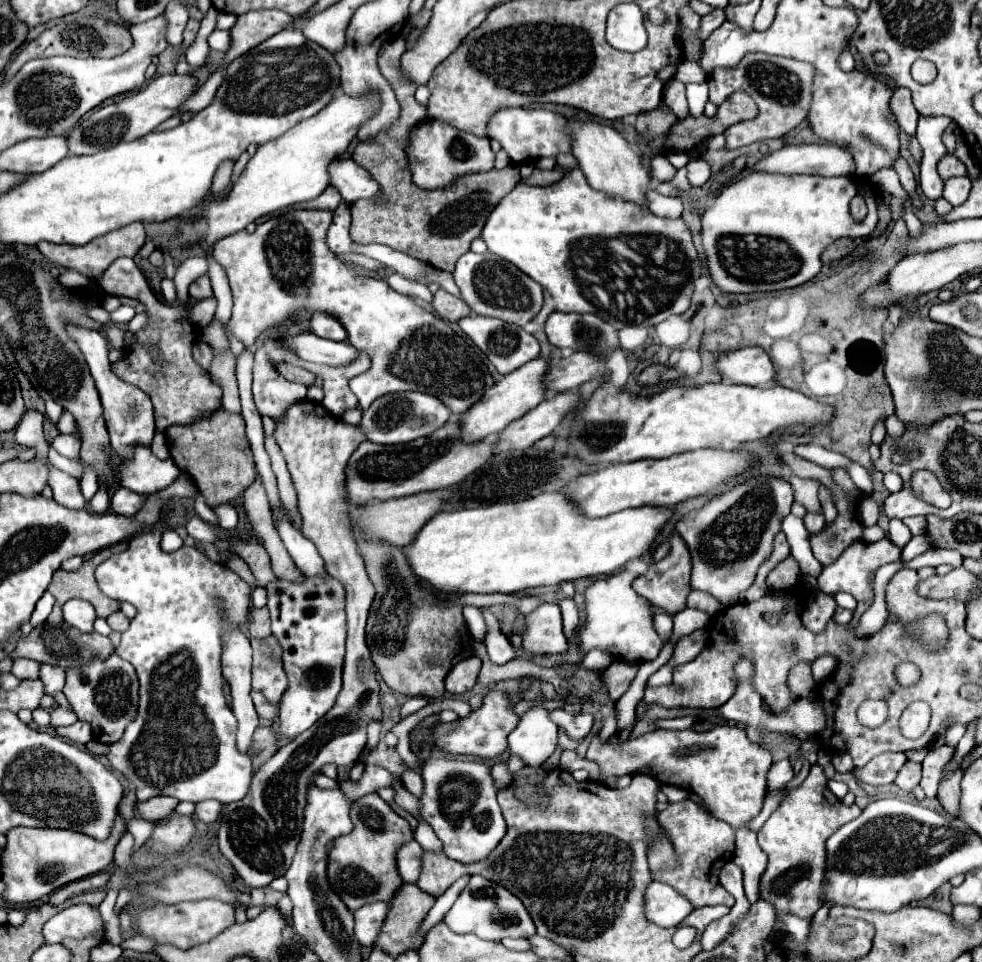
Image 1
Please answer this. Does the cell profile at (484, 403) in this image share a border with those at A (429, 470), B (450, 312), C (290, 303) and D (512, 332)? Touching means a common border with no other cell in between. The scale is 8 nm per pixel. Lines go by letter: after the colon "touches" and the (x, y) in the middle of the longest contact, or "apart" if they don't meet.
A: touches (465, 442)
B: apart
C: touches (477, 400)
D: touches (522, 365)

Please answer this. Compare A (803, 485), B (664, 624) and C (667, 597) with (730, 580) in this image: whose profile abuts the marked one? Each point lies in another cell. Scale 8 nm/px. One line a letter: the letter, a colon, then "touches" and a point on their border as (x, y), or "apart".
A: touches (792, 489)
B: apart
C: touches (690, 554)

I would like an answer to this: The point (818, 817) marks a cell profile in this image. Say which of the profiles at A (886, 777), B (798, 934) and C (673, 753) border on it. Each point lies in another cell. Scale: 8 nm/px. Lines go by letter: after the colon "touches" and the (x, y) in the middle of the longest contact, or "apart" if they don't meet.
A: apart
B: touches (796, 916)
C: touches (765, 866)

